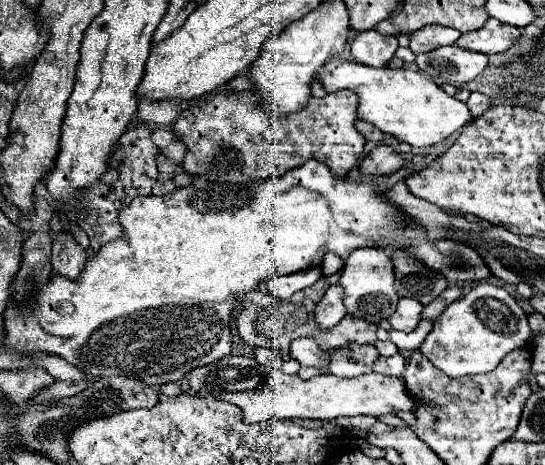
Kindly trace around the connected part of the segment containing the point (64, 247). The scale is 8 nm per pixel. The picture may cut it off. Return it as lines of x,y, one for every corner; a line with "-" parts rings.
55,233
51,265
53,273
61,273
69,279
77,279
87,261
87,251
69,233

